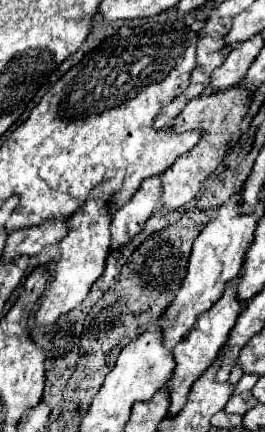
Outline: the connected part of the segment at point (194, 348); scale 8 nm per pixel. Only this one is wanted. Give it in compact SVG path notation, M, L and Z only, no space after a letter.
M234 278L234 282L230 282L226 286L226 292L222 294L222 298L204 314L200 314L200 318L196 320L194 324L194 330L190 330L182 340L180 344L172 350L174 354L174 360L176 360L176 368L174 368L174 374L170 378L170 382L166 384L168 386L168 392L170 392L170 408L168 408L168 416L176 416L184 402L186 402L186 396L188 396L188 390L192 388L192 384L200 378L202 372L208 370L208 366L216 360L220 348L224 346L224 342L228 340L228 334L232 330L232 326L236 324L236 318L238 314L242 312L242 308L246 306L244 302L240 302L236 298L236 286L238 286L238 278Z

